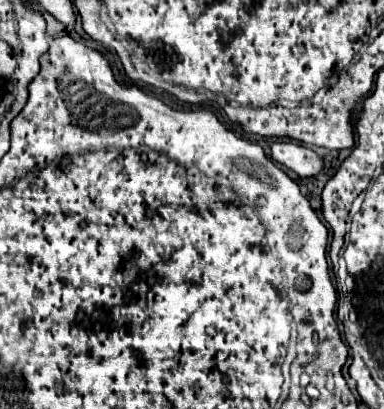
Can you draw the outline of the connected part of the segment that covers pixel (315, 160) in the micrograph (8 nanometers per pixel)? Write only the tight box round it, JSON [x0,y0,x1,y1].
[271,142,323,178]

